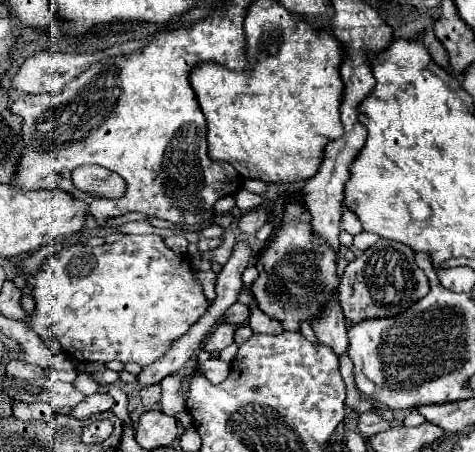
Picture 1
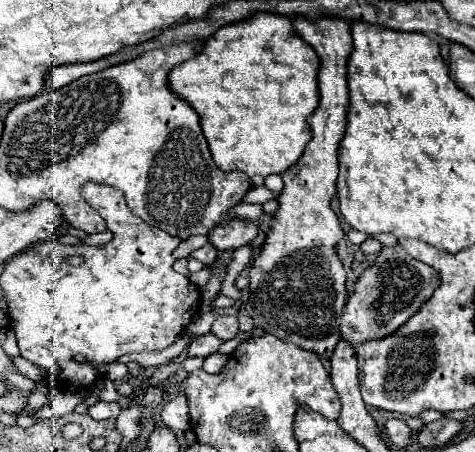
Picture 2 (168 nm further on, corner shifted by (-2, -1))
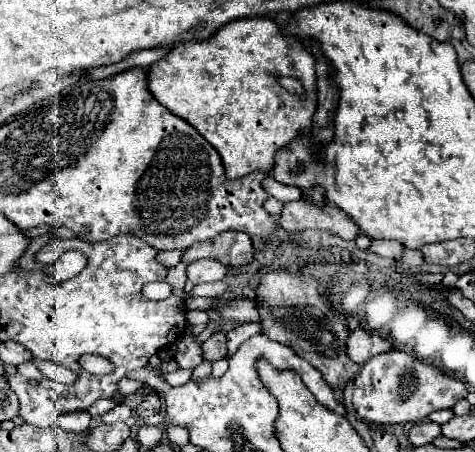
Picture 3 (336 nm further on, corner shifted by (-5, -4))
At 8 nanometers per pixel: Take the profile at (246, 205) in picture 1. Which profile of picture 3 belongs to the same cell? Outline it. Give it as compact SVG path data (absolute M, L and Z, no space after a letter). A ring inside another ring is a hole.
M293 201L283 205L279 227L283 231L303 231L303 229L323 229L337 233L343 239L355 239L359 235L359 227L337 207L325 205L315 207L307 201Z

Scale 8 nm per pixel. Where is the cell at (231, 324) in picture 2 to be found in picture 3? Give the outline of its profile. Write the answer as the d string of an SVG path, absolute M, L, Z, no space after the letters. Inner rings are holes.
M217 331L211 339L207 339L203 343L203 357L209 361L225 359L227 357L227 335Z

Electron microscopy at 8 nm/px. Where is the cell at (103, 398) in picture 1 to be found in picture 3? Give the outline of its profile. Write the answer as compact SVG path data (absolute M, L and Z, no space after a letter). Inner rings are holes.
M119 403L115 405L111 411L107 411L103 417L101 417L101 423L117 423L117 421L127 421L131 417L131 407L125 405L125 403Z

